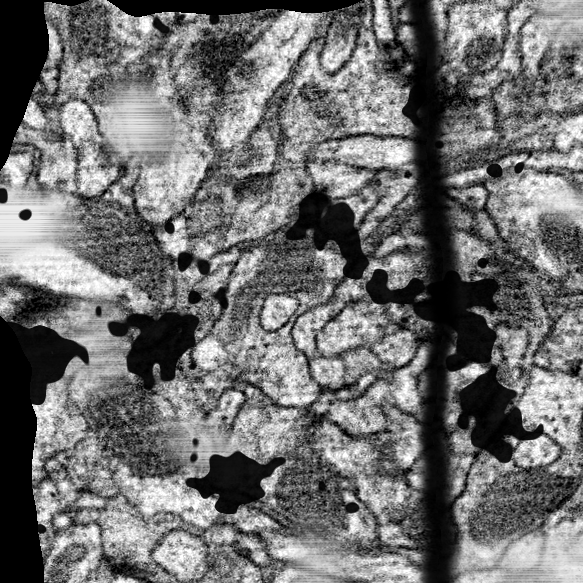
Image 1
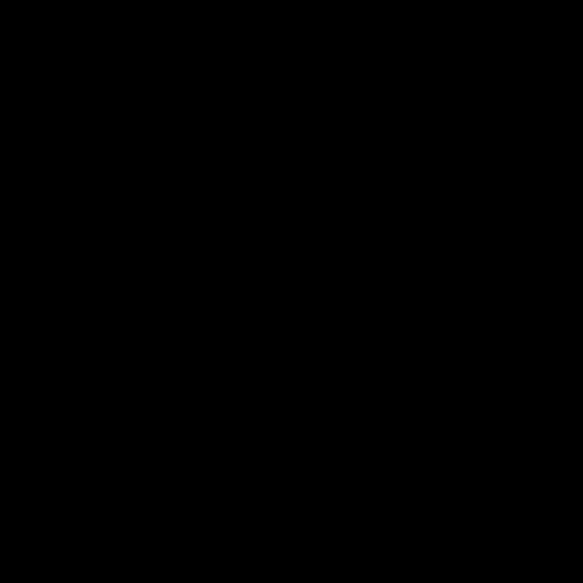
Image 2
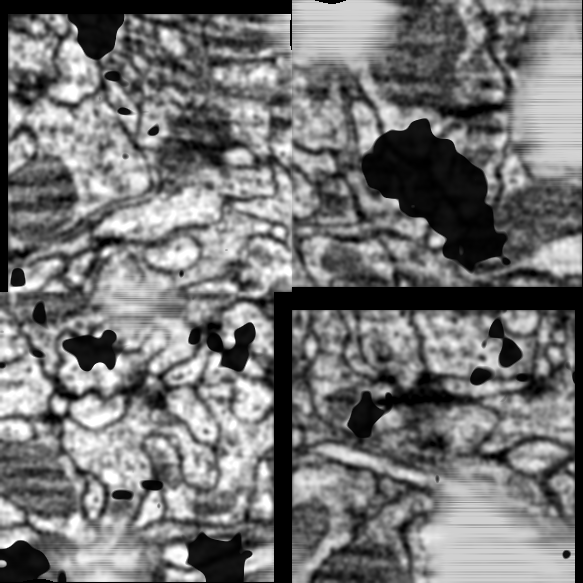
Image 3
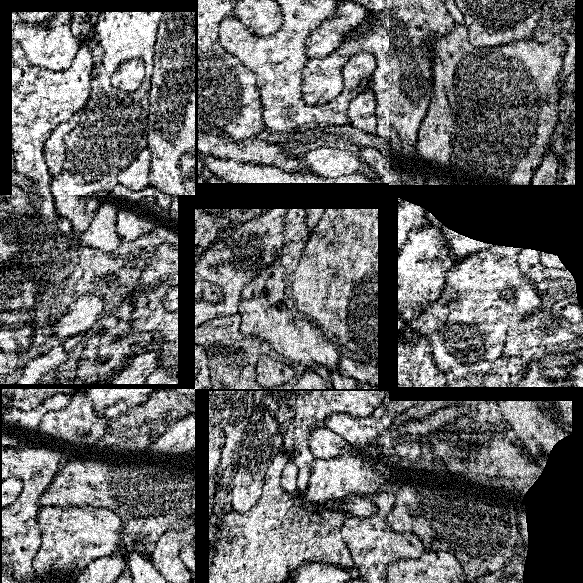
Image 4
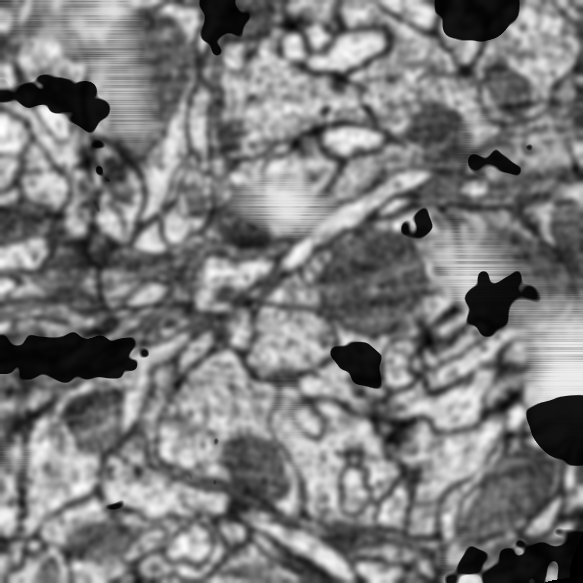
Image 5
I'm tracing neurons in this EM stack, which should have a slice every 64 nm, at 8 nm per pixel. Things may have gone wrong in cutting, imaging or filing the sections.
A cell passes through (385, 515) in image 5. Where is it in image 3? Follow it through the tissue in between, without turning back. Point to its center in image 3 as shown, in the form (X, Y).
(150, 512)

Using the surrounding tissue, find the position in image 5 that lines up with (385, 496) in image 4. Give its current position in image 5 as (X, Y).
(416, 61)

